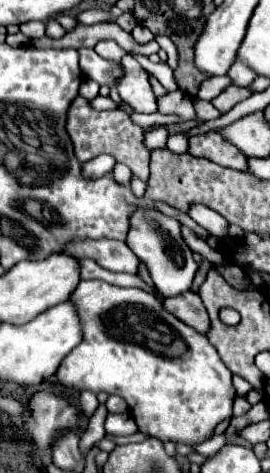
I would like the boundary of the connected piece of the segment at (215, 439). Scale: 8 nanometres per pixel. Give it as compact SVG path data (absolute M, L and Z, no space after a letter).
M225 433L221 435L215 435L209 440L192 447L197 453L212 457L227 443L235 443L253 450L253 445L251 445L242 437L237 435L228 435Z

